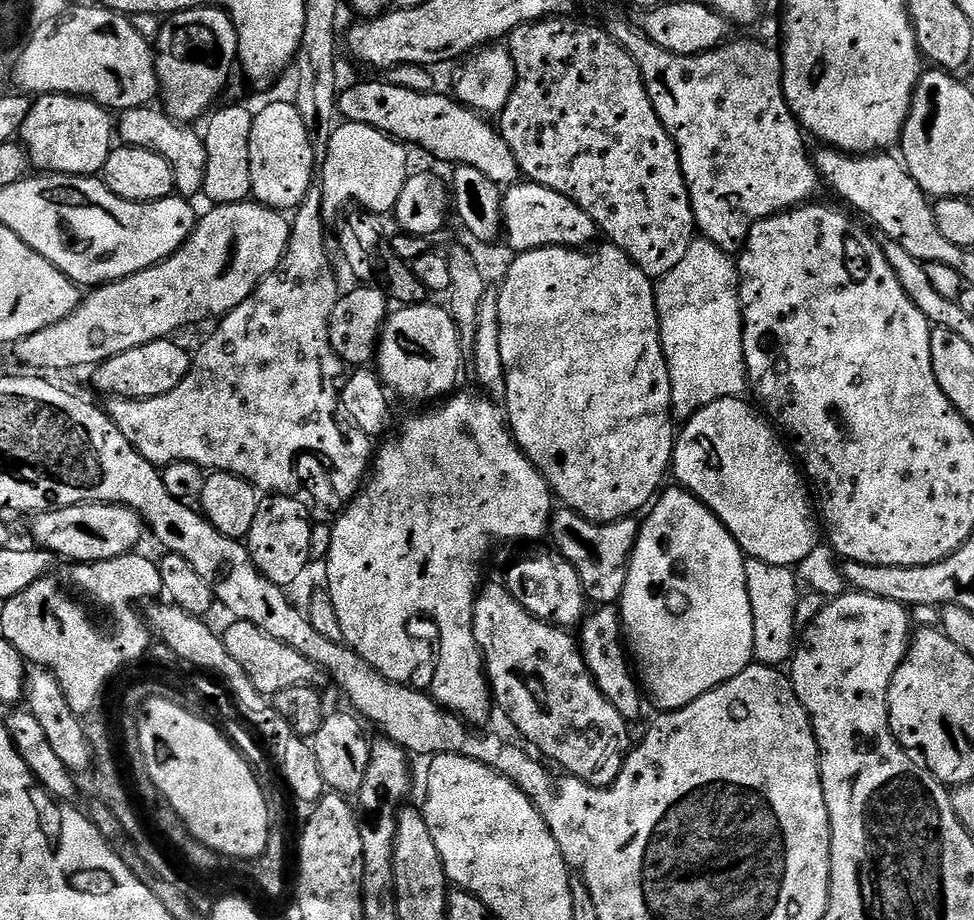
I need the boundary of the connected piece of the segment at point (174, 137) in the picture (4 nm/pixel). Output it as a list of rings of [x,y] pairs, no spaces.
[[[155,107],[135,108],[129,112],[123,113],[118,120],[118,136],[120,136],[125,145],[134,148],[144,148],[147,152],[156,152],[172,168],[172,179],[179,195],[185,198],[199,197],[204,190],[204,166],[206,164],[206,146],[204,145],[201,133],[184,132],[180,133],[179,127],[174,126],[173,121],[165,118],[159,111],[155,112]]]

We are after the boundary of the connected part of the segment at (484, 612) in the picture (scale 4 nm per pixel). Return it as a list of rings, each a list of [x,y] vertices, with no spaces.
[[[487,583],[477,593],[472,625],[495,707],[504,712],[509,722],[532,745],[564,768],[567,775],[595,789],[611,786],[624,768],[632,746],[628,734],[629,725],[589,675],[577,641],[573,637],[571,639],[567,631],[534,619],[509,594],[503,583]]]

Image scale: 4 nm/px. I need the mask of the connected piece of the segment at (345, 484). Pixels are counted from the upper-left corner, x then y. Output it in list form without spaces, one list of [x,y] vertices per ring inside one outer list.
[[[314,182],[310,186],[306,198],[302,198],[302,202],[294,209],[294,215],[291,217],[290,223],[291,232],[289,234],[288,249],[281,258],[280,266],[265,277],[241,305],[226,313],[217,323],[220,325],[213,330],[212,337],[200,349],[195,349],[192,365],[186,374],[186,378],[182,378],[182,382],[178,382],[178,386],[174,386],[174,390],[170,390],[170,394],[162,394],[162,398],[152,398],[150,400],[113,399],[109,403],[112,405],[106,408],[106,412],[111,423],[115,424],[117,430],[131,442],[133,450],[142,458],[146,458],[146,462],[157,466],[194,464],[197,468],[207,470],[212,474],[239,476],[247,484],[251,484],[257,493],[273,492],[271,494],[273,497],[295,500],[297,504],[307,509],[313,521],[328,519],[328,521],[331,521],[356,499],[366,477],[369,475],[370,465],[374,460],[374,452],[373,449],[368,448],[352,448],[351,442],[344,437],[344,432],[340,429],[336,371],[342,366],[342,360],[332,348],[332,321],[337,315],[336,303],[340,300],[340,284],[332,274],[331,266],[328,265],[328,246],[324,242],[326,217],[319,183]]]

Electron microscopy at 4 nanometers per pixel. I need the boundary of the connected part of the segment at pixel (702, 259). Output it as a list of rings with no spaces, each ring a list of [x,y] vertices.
[[[706,238],[693,239],[692,244],[686,250],[686,258],[682,258],[682,262],[678,262],[678,266],[674,266],[674,270],[670,270],[670,274],[666,274],[655,285],[656,309],[660,319],[660,341],[662,342],[662,350],[664,351],[664,357],[668,363],[668,373],[670,374],[672,414],[680,422],[687,422],[696,412],[701,412],[703,408],[719,400],[743,397],[745,395],[743,392],[746,392],[748,388],[748,371],[744,365],[744,310],[740,307],[740,277],[737,265],[733,261],[731,264],[727,256],[718,247],[720,246],[717,243],[711,242]]]

